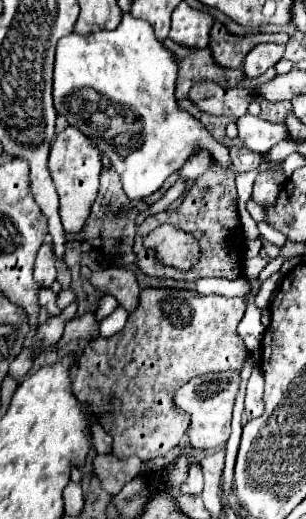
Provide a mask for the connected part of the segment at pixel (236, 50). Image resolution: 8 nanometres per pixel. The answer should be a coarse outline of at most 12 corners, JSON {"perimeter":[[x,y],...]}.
{"perimeter":[[213,23],[209,49],[223,69],[239,69],[263,41],[287,45],[289,35],[235,37]]}

